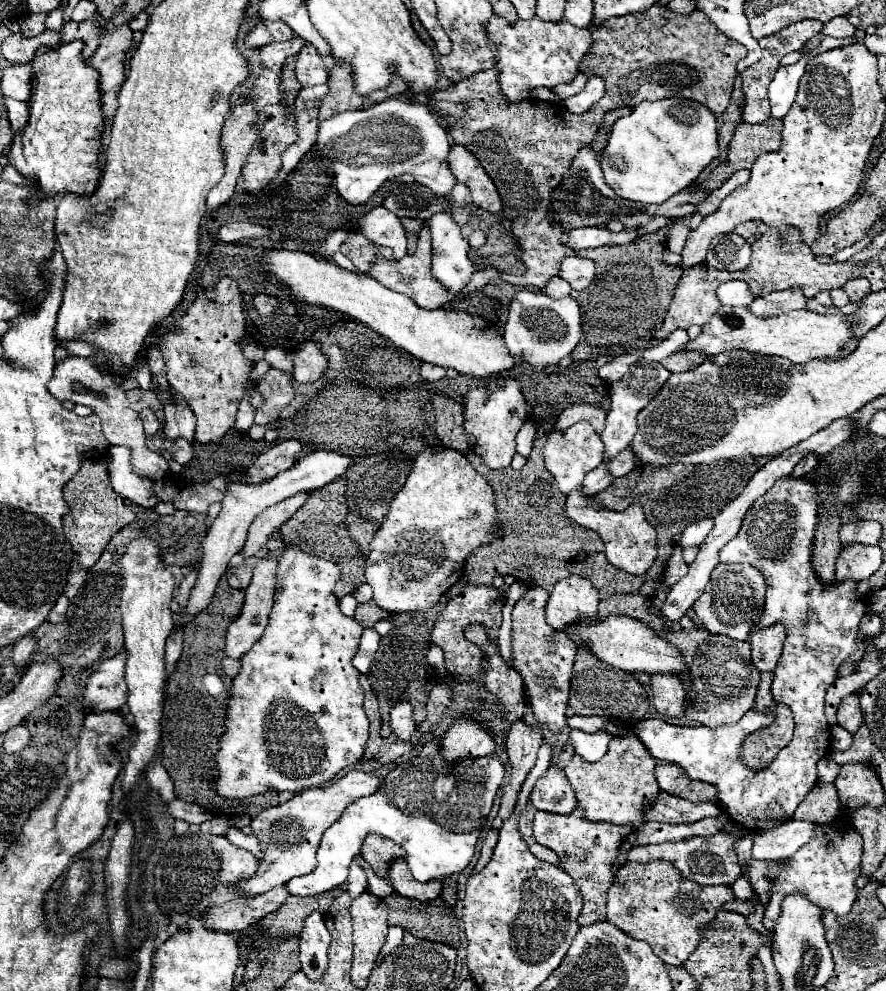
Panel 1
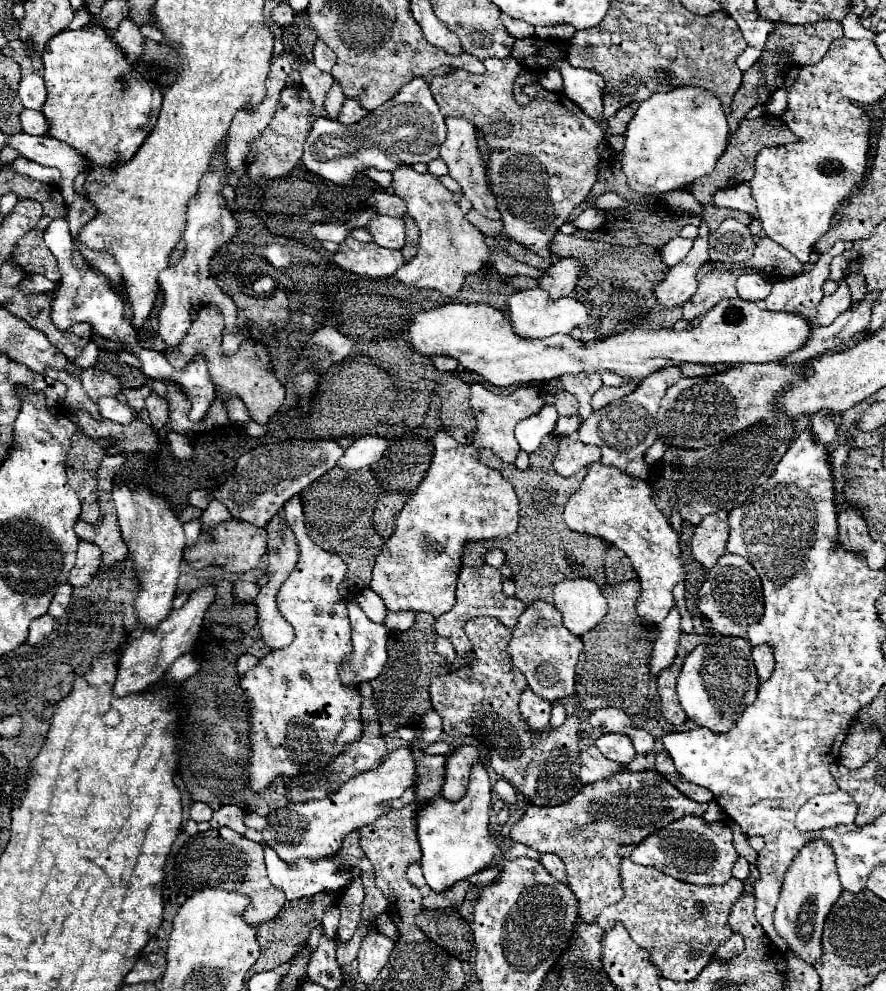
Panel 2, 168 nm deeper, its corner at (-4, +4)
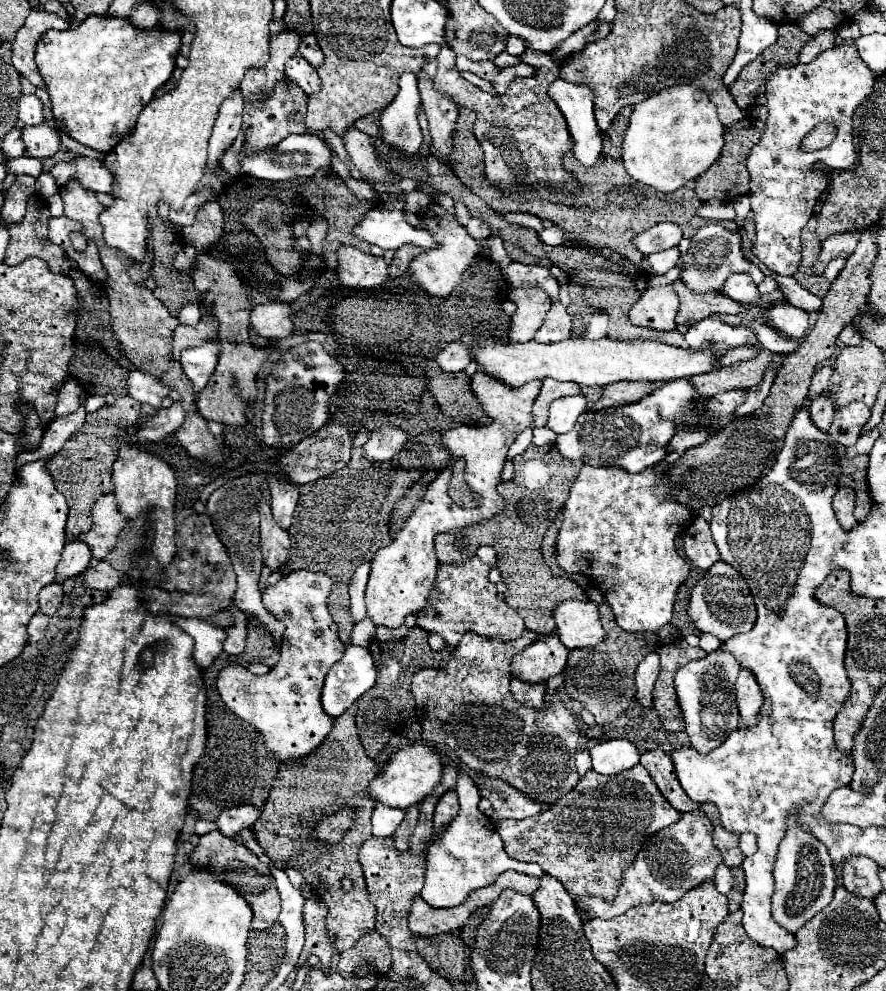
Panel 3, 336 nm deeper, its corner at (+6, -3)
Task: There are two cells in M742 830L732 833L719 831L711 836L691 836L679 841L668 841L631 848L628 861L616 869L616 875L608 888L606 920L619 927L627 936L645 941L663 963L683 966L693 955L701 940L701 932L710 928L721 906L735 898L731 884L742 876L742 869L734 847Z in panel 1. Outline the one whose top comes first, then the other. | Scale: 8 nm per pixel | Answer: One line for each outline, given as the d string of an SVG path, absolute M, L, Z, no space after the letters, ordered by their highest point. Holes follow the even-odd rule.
M742 830L732 833L719 831L711 836L691 836L679 841L668 841L659 844L649 844L631 848L628 852L628 861L645 864L654 860L666 860L683 879L691 880L703 886L729 886L742 876L742 869L734 847L736 839L740 838Z
M654 860L650 863L638 864L627 861L615 870L616 875L608 888L606 920L619 927L627 936L639 941L645 941L651 946L654 954L663 963L671 966L683 966L689 956L693 955L701 940L701 932L710 928L721 906L735 898L731 885L703 886L691 880L683 879L676 868L666 860Z

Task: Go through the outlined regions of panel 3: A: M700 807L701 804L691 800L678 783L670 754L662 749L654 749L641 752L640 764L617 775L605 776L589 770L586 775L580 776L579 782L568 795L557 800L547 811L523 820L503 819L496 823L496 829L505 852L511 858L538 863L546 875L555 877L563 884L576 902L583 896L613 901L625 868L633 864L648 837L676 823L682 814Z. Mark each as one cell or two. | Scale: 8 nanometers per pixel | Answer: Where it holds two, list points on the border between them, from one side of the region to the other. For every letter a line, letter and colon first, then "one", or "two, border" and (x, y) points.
A: two, border (639, 764), (651, 777), (662, 796), (682, 813)

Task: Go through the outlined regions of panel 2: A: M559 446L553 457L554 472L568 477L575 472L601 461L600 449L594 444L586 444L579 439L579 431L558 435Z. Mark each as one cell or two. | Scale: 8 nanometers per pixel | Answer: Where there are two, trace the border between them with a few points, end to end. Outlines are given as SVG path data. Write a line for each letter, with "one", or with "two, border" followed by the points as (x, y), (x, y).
A: one

